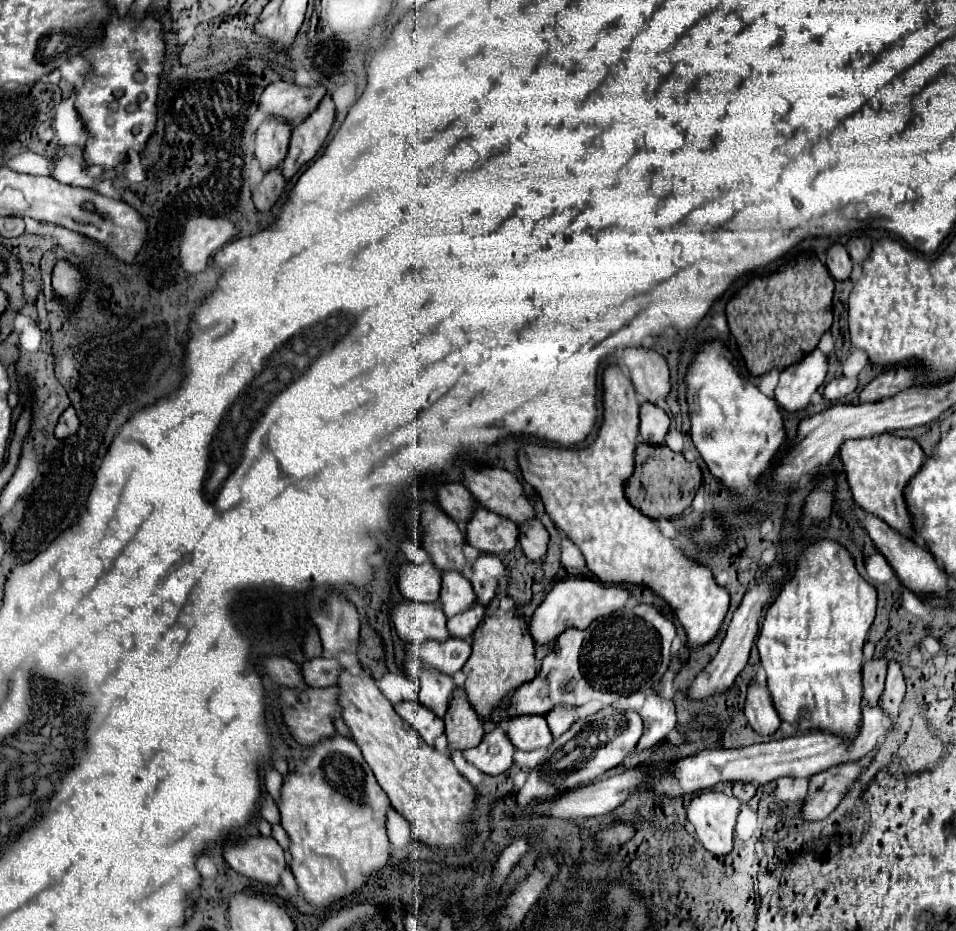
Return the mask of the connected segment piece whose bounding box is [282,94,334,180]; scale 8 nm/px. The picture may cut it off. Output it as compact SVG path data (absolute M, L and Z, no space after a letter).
M326 94L320 104L304 118L300 126L294 126L292 138L290 138L290 150L282 164L282 172L288 178L292 178L306 162L310 162L316 152L322 148L330 128L334 122L334 102Z

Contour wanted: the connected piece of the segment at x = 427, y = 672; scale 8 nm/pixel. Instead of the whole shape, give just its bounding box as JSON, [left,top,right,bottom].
[418,666,456,718]

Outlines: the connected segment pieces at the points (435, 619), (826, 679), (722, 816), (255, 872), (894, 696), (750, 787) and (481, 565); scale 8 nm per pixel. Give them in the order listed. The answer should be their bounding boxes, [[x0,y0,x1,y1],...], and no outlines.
[[392,602,450,644],[744,540,876,744],[688,792,740,856],[224,836,288,886],[882,660,906,716],[732,782,756,802],[470,554,510,606]]

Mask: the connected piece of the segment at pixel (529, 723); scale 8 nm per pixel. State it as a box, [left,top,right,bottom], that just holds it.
[508,714,554,752]

